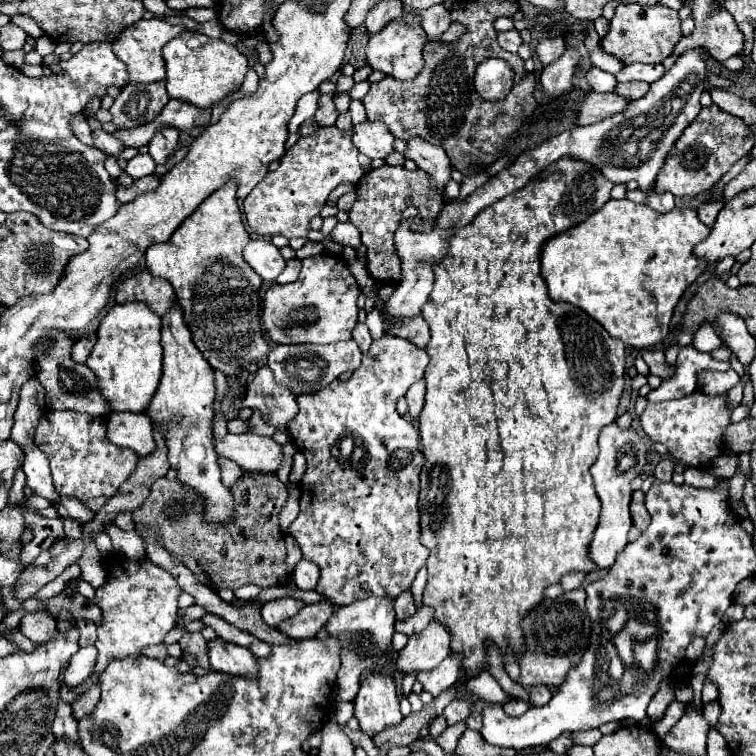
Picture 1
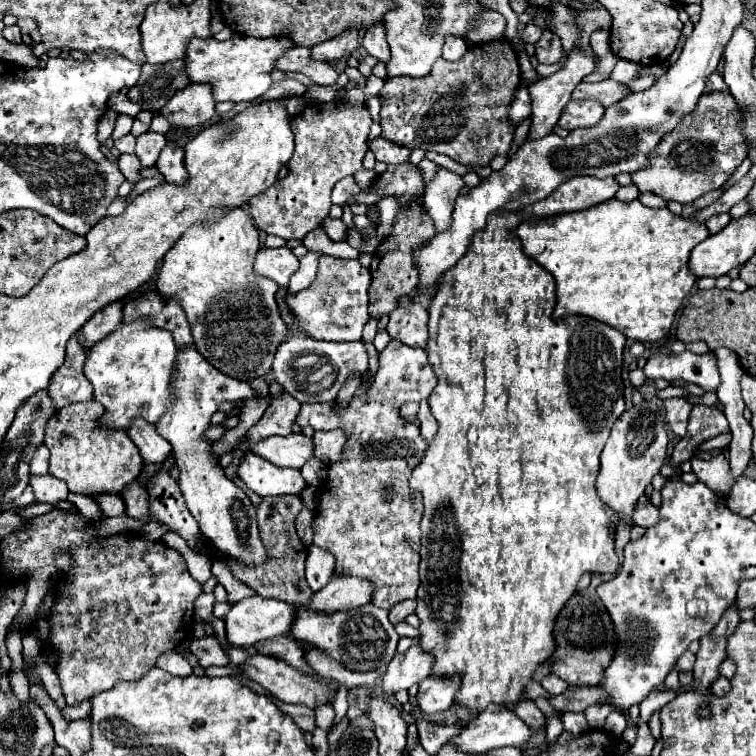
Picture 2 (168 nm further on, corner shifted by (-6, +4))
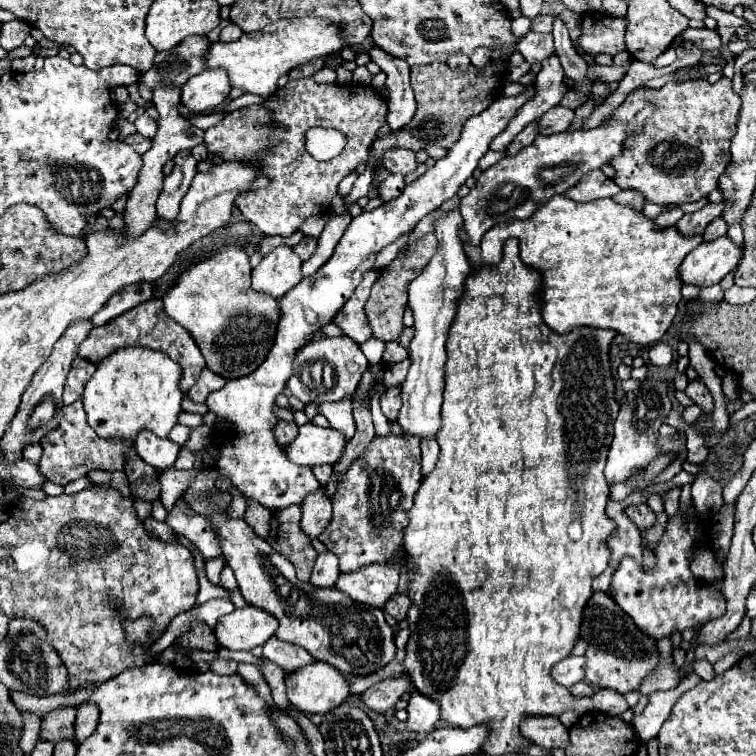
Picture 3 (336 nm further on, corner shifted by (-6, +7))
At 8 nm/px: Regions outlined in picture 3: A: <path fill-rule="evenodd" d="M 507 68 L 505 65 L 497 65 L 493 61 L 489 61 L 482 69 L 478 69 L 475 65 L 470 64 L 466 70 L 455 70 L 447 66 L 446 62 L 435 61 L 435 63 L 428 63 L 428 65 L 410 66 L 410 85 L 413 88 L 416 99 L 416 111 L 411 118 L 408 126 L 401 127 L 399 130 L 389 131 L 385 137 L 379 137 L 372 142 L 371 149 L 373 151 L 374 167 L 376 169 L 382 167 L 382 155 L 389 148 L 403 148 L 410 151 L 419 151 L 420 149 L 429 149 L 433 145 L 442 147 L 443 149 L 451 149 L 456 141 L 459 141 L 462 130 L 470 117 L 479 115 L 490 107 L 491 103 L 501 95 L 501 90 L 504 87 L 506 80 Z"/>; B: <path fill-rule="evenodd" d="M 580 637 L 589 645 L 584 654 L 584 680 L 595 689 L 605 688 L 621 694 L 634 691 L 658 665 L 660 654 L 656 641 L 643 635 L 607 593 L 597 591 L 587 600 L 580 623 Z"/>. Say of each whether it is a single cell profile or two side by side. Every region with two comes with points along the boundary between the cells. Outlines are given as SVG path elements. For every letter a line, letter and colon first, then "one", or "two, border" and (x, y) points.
A: one
B: one

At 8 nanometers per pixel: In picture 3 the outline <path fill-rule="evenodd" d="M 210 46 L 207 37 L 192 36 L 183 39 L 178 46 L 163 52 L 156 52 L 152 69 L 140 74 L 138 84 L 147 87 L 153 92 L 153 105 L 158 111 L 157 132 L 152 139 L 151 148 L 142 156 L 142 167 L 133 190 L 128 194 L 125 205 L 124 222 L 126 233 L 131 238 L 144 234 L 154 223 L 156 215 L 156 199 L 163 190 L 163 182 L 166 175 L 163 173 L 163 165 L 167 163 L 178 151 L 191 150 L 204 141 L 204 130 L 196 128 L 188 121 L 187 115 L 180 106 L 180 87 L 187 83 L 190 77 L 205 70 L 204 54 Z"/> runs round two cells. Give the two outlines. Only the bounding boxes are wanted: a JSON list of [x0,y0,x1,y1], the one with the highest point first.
[[138,36,208,92],[124,87,204,238]]

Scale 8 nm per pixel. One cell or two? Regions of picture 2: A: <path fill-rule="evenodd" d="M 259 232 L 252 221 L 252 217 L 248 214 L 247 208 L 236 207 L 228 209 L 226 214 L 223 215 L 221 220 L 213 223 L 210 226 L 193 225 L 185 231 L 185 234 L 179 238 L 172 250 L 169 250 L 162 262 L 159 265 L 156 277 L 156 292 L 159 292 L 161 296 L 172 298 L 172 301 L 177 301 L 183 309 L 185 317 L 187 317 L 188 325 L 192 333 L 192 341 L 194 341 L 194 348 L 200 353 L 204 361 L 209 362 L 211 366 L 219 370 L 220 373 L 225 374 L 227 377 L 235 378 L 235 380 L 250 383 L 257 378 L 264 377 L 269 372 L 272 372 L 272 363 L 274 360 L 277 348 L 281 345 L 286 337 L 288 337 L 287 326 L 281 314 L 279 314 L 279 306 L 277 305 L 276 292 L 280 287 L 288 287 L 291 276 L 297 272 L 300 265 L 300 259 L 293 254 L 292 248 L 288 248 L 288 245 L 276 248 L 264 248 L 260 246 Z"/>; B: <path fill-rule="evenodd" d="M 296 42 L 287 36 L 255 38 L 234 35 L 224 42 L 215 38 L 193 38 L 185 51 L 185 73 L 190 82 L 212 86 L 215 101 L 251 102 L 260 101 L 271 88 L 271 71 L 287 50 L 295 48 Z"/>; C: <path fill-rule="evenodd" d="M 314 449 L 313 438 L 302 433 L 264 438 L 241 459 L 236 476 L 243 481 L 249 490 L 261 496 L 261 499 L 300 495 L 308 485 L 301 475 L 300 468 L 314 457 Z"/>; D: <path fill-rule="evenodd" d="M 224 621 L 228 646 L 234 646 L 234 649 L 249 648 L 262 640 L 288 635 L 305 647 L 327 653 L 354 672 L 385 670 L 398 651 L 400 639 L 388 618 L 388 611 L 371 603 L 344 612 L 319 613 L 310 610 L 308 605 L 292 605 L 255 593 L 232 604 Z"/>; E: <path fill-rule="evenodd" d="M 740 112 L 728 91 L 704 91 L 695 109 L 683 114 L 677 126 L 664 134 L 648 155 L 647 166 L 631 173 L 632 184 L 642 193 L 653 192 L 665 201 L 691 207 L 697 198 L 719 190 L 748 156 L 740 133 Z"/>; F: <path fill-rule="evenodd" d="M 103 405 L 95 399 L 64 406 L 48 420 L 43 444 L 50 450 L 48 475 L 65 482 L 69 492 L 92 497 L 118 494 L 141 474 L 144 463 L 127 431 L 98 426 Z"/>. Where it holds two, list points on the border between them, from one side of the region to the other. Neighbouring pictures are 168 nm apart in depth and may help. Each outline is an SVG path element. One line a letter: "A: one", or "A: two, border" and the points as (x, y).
A: two, border (261, 246), (256, 251), (253, 260), (253, 270), (261, 277), (271, 279), (279, 287)
B: one
C: two, border (250, 451), (281, 467), (297, 467), (299, 469)
D: two, border (295, 605), (293, 619), (287, 631), (288, 634)
E: one
F: one

